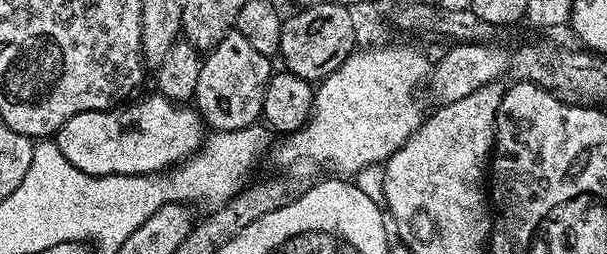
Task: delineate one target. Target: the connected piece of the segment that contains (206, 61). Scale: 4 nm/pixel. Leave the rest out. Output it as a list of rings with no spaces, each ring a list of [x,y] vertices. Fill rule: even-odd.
[[[236,31],[224,35],[214,49],[203,56],[200,79],[192,98],[198,116],[211,130],[223,133],[255,124],[261,118],[264,91],[272,76],[271,58],[260,55],[248,44],[248,39]]]

